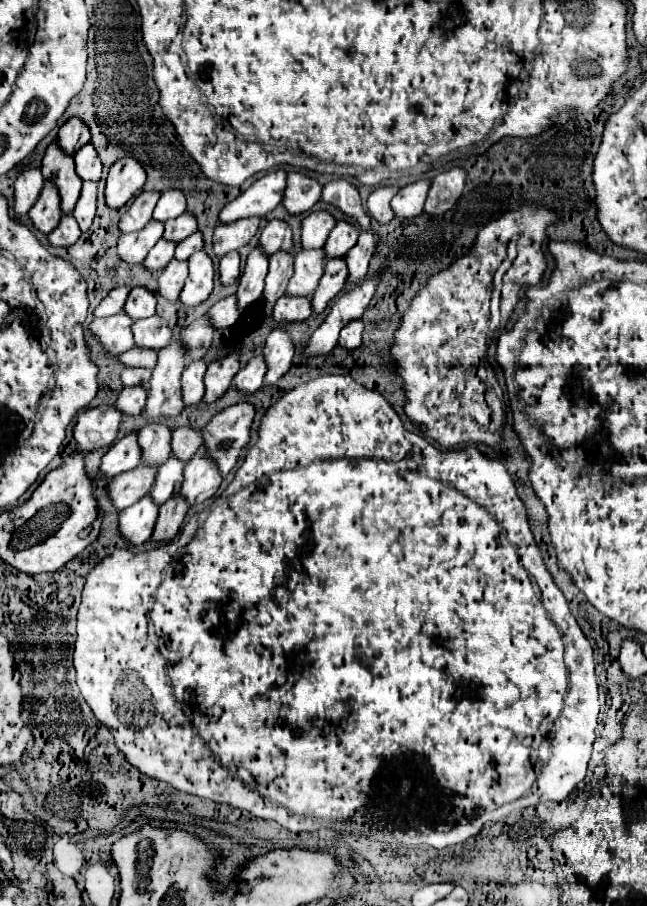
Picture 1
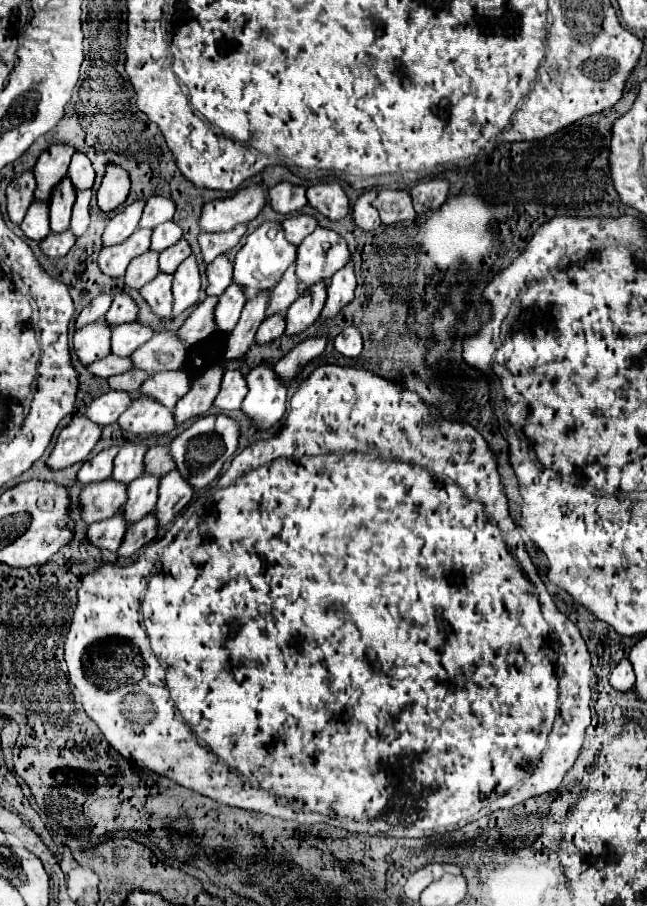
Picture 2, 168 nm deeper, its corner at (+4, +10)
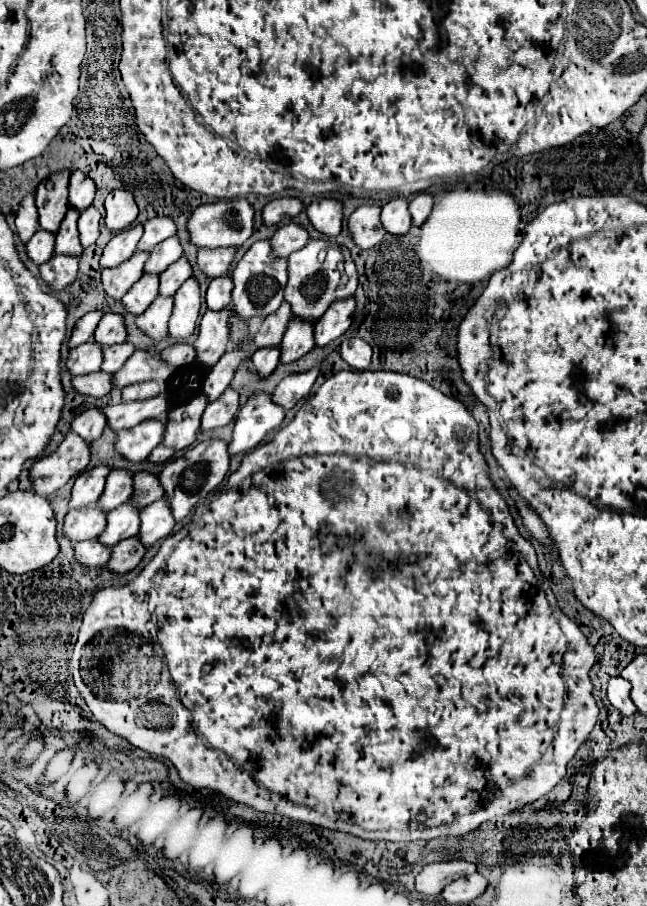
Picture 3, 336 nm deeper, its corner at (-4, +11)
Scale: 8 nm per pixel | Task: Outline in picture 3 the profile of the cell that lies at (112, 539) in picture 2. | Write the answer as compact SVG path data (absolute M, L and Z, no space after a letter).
M86 540L74 544L74 558L84 568L102 568L108 562L110 548L100 544L98 540Z

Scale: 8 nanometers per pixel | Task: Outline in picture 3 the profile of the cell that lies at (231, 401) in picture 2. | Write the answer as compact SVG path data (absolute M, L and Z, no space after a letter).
M228 388L220 400L216 400L214 404L208 404L200 422L200 430L208 432L214 428L222 428L226 426L238 412L238 392Z

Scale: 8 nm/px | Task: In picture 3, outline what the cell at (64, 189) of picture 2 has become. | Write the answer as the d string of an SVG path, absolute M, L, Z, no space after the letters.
M70 208L70 212L62 220L62 226L60 226L58 234L56 234L54 254L64 254L64 256L76 256L76 258L80 258L82 246L80 246L80 240L78 240L76 220L78 220L78 212Z

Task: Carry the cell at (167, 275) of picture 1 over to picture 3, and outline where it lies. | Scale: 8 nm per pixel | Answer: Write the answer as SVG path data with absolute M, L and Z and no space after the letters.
M158 296L150 304L150 308L140 318L136 318L136 326L154 342L164 340L168 336L168 318L172 314L172 306L174 306L172 298Z

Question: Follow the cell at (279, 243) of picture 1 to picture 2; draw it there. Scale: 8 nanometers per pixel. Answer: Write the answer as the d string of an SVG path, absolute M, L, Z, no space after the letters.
M264 221L254 233L250 233L234 259L234 281L238 285L244 285L248 299L256 297L256 293L264 289L272 289L284 275L284 269L288 269L288 265L296 259L296 247L286 239L268 239L270 225L270 221Z

